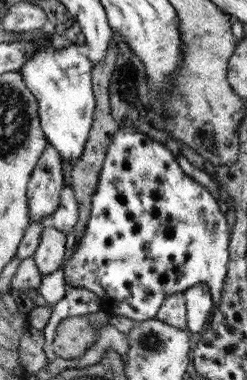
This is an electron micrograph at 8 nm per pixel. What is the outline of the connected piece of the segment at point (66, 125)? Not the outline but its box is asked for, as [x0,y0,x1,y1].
[17,44,94,166]

